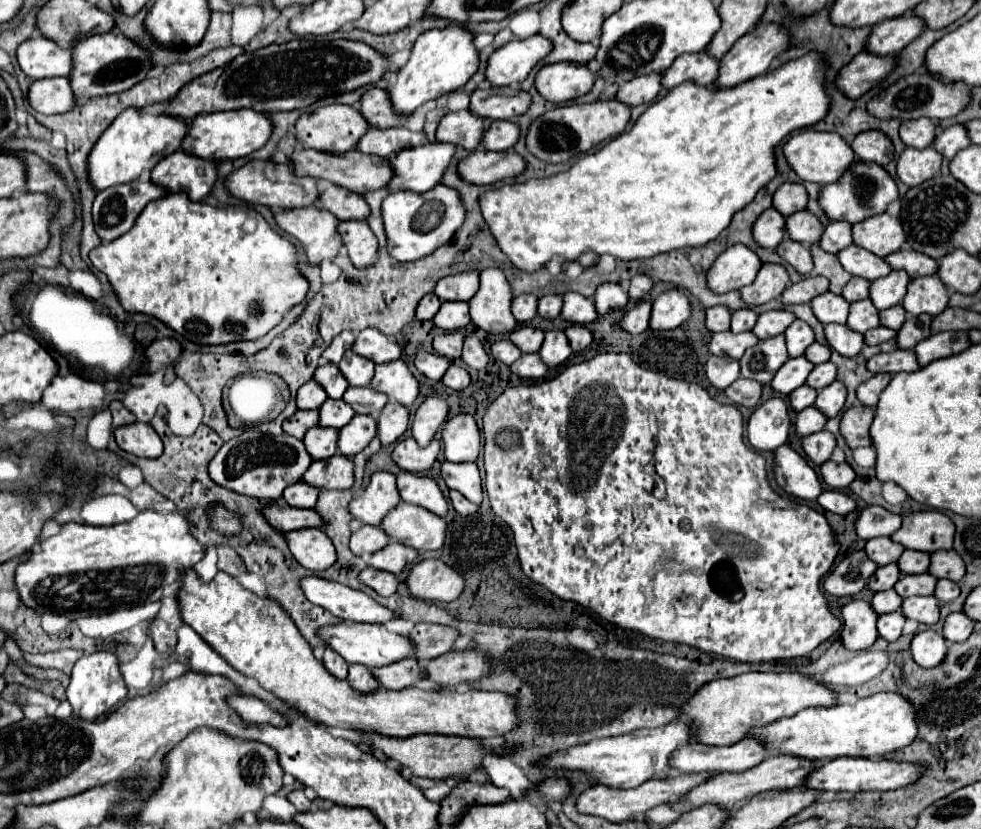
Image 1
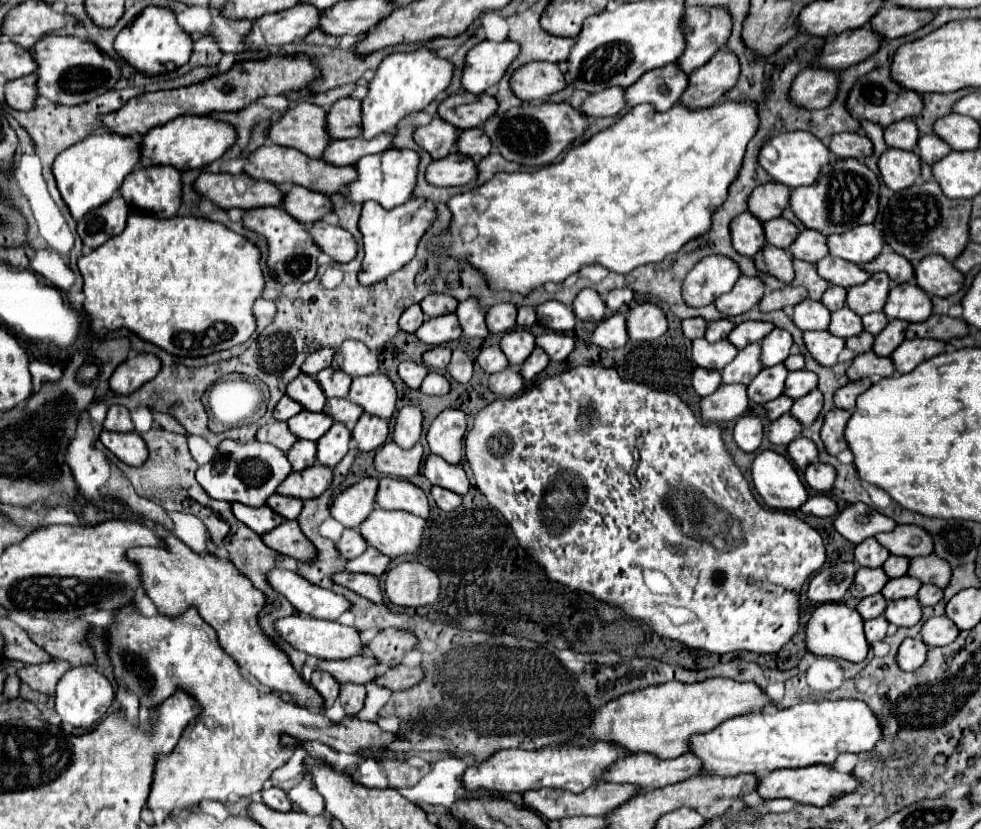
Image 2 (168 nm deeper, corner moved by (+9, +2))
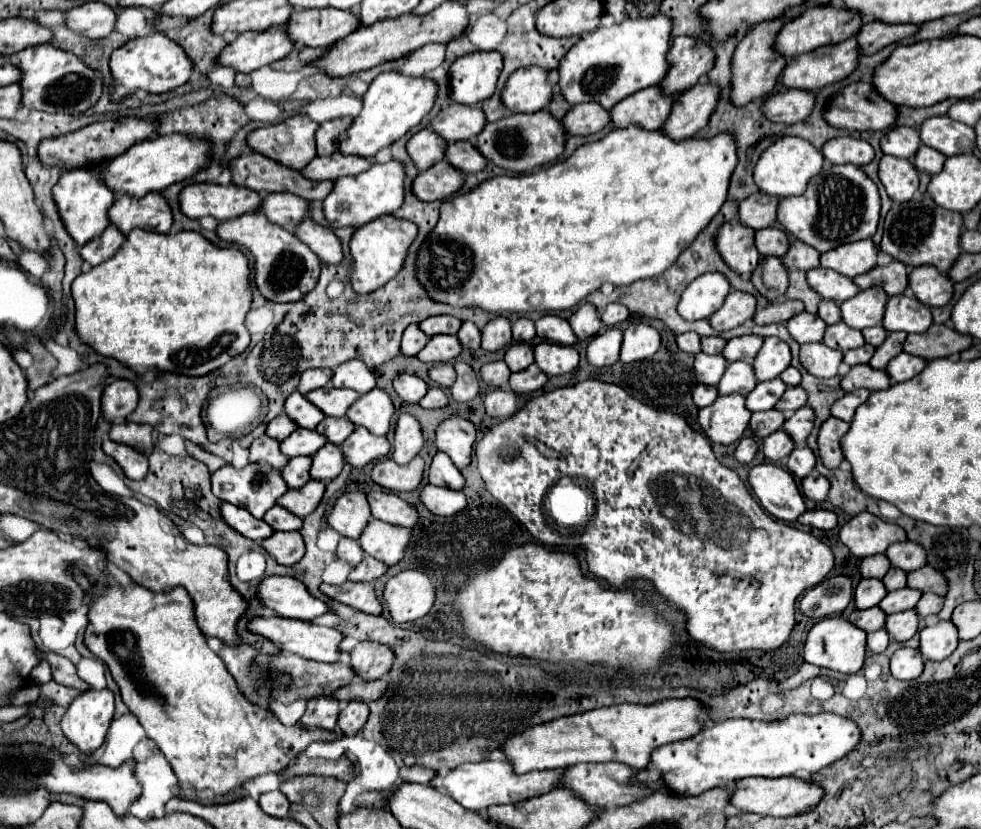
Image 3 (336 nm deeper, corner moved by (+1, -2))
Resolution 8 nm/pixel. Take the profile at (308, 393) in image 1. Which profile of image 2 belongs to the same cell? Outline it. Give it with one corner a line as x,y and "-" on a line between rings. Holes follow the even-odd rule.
282,397
280,403
274,409
274,419
276,421
288,421
290,417
294,417
296,413
300,413
300,407
296,407
296,403
292,403
292,399

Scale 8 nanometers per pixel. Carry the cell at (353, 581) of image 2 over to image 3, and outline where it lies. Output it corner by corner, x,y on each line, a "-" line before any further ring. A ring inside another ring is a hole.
346,581
342,585
328,585
328,583
322,583
320,587
328,597
340,601
340,603
346,603
358,611
364,611
364,613
370,613
370,615
380,615
382,613
382,605
376,597
376,591
372,587
372,583
352,583
352,581

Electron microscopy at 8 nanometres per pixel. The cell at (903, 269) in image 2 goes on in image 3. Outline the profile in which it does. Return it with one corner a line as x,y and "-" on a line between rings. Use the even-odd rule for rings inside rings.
892,261
884,267
874,267
868,273
862,273
862,275
854,277
854,283
862,289
880,285
880,287
884,287
884,291
890,297
900,295
908,289
908,269
900,261

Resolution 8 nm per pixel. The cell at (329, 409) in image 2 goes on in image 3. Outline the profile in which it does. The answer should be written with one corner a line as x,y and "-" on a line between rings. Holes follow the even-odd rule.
326,417
324,421
320,421
320,425
316,427
316,431
322,433
322,435
326,435
330,443
342,445
342,441
354,431
354,427
356,425
352,421
348,421
346,417
340,417
340,419
328,419

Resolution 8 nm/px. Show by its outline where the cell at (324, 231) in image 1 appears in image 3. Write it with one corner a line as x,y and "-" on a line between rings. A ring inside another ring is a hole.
260,211
222,221
216,227
216,233
224,241
246,247
254,255
256,259
254,283
266,299
276,303
298,301
316,287
320,277
320,259
312,253
312,249
306,243
300,243
300,239
296,239
292,231
286,231
284,227
276,227
276,223
268,223
268,219
260,215

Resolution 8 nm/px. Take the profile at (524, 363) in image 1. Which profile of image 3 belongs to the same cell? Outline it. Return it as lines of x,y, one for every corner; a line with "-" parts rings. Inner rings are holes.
496,387
496,389
486,393
484,407
486,407
488,415
506,419
506,417
510,417
516,411
516,399
518,399
518,395
512,389
508,389
508,387
498,389

